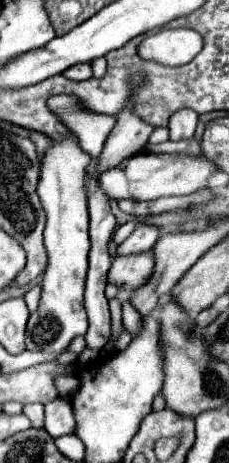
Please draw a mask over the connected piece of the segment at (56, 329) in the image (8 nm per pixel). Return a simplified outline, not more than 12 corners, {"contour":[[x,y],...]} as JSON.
{"contour":[[53,141],[37,195],[47,213],[43,293],[29,351],[65,351],[88,328],[87,155]]}

